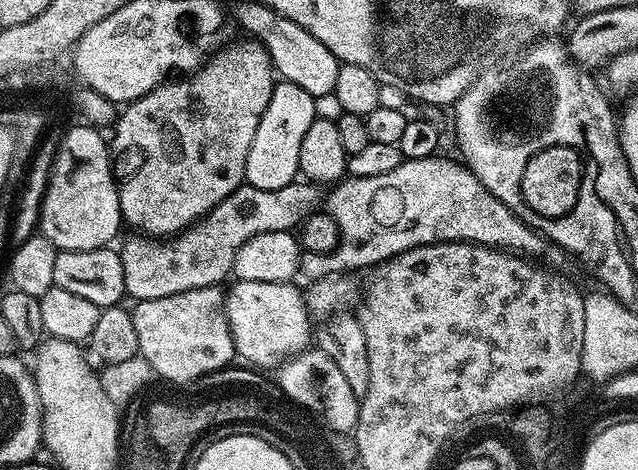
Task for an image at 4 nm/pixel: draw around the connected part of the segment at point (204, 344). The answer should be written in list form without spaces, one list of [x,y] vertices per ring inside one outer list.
[[[217,285],[180,291],[164,299],[139,301],[133,306],[132,312],[136,323],[136,339],[141,360],[146,360],[154,373],[162,370],[166,380],[170,377],[194,377],[194,374],[221,365],[223,361],[235,360],[234,340],[226,314],[226,295]]]

